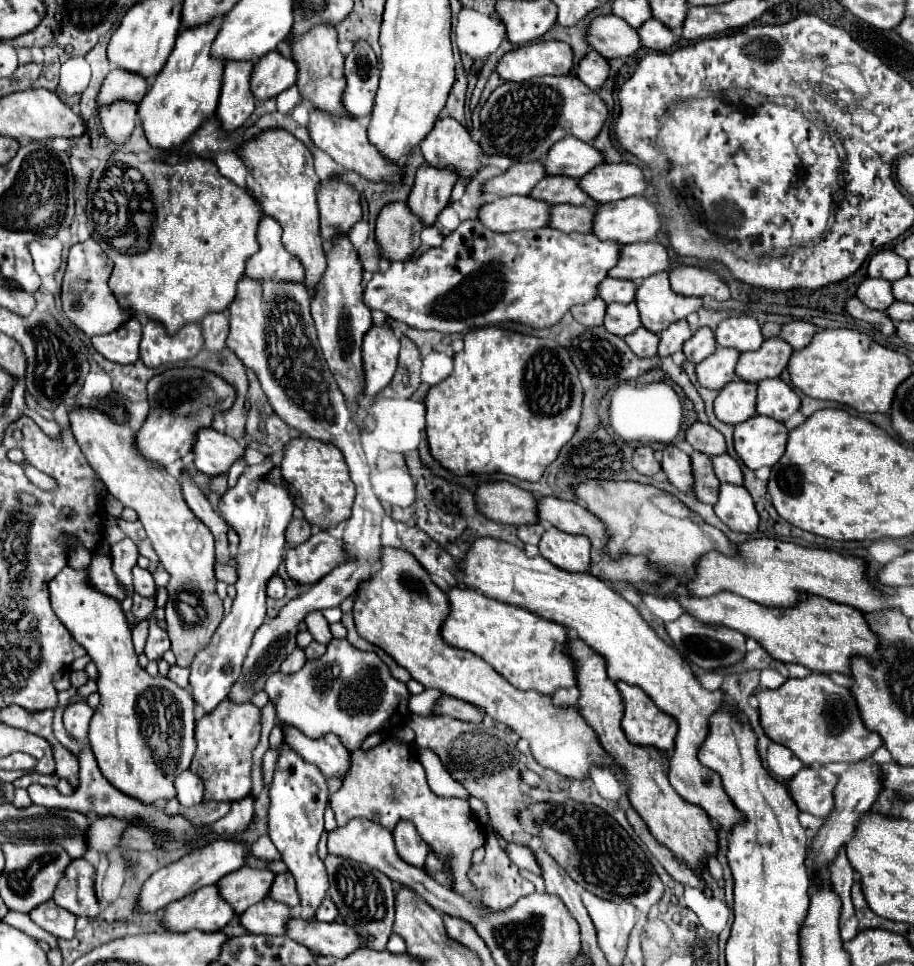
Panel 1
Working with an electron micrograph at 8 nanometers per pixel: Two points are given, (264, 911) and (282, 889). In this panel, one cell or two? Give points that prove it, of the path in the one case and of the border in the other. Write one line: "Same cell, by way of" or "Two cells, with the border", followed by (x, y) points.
Two cells, with the border (268, 897), (274, 898), (277, 902), (283, 902), (284, 905), (290, 906), (294, 911)

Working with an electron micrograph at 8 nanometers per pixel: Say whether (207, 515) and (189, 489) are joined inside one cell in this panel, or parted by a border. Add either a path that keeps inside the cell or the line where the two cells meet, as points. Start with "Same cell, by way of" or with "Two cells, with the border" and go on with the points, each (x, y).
Same cell, by way of (201, 513)

